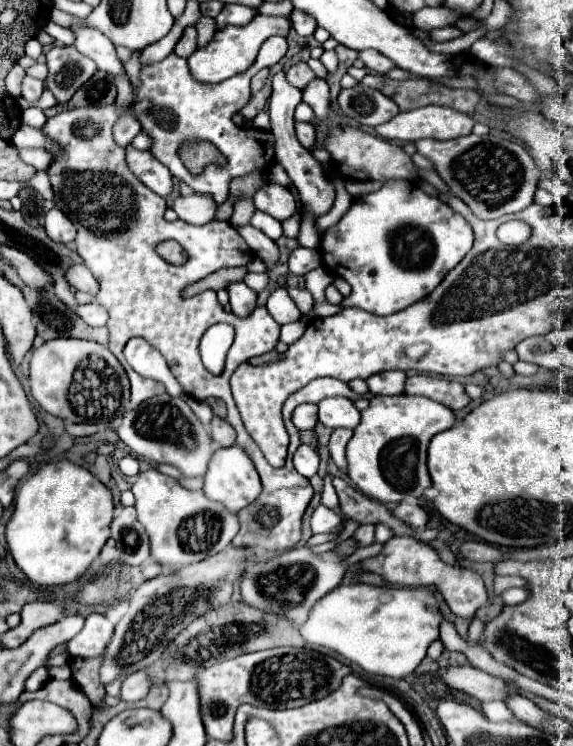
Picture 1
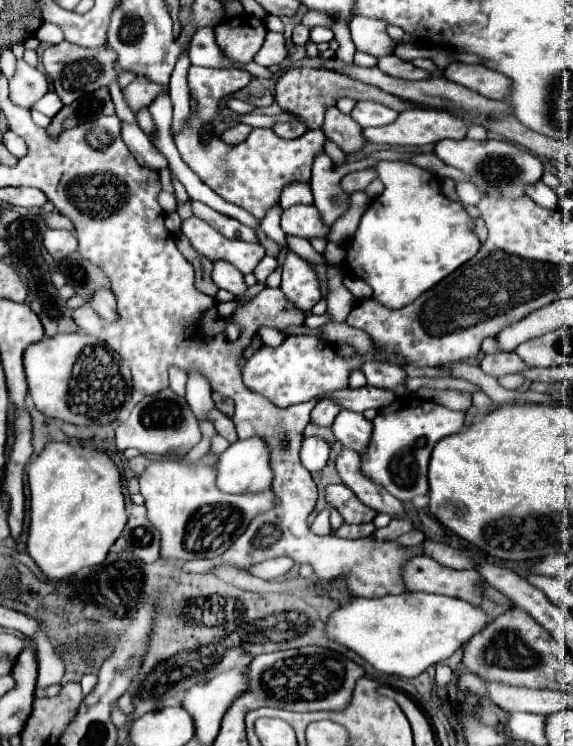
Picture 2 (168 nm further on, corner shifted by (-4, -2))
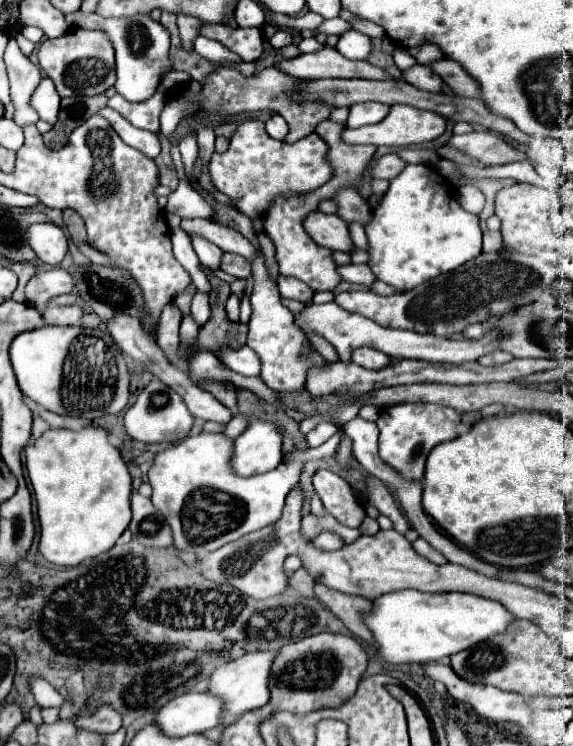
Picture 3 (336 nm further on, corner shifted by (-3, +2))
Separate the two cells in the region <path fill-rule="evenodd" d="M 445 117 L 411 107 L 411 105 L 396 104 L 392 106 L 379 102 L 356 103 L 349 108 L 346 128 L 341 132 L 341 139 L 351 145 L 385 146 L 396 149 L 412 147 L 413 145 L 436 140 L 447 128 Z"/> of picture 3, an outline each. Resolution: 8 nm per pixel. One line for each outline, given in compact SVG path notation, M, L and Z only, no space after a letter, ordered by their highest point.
M379 102L356 103L349 108L346 128L356 129L377 124L389 114L390 106Z
M396 104L390 106L389 114L386 115L383 121L373 125L364 125L364 127L356 129L345 128L341 132L341 139L351 145L367 144L377 147L383 145L400 149L436 140L445 132L447 127L446 118L433 111L416 109L416 107L411 107L411 105Z

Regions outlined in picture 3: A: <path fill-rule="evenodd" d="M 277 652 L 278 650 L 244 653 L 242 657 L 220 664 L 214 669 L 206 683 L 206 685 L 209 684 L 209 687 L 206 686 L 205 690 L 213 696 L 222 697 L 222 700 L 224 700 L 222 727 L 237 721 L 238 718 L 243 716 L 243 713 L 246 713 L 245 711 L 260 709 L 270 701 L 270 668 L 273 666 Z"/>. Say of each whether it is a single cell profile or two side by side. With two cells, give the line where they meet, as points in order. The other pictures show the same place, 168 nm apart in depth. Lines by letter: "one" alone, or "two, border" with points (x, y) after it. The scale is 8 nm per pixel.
A: one

